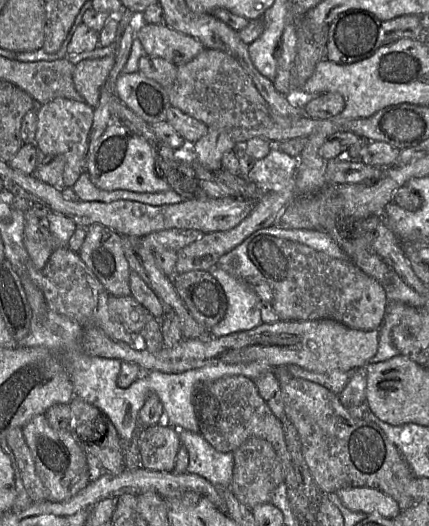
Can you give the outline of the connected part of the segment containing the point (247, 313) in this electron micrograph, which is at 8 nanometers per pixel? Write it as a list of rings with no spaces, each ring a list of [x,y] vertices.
[[[215,266],[210,273],[222,285],[228,298],[226,315],[210,330],[211,337],[248,331],[264,323],[261,318],[262,300],[246,281]]]

